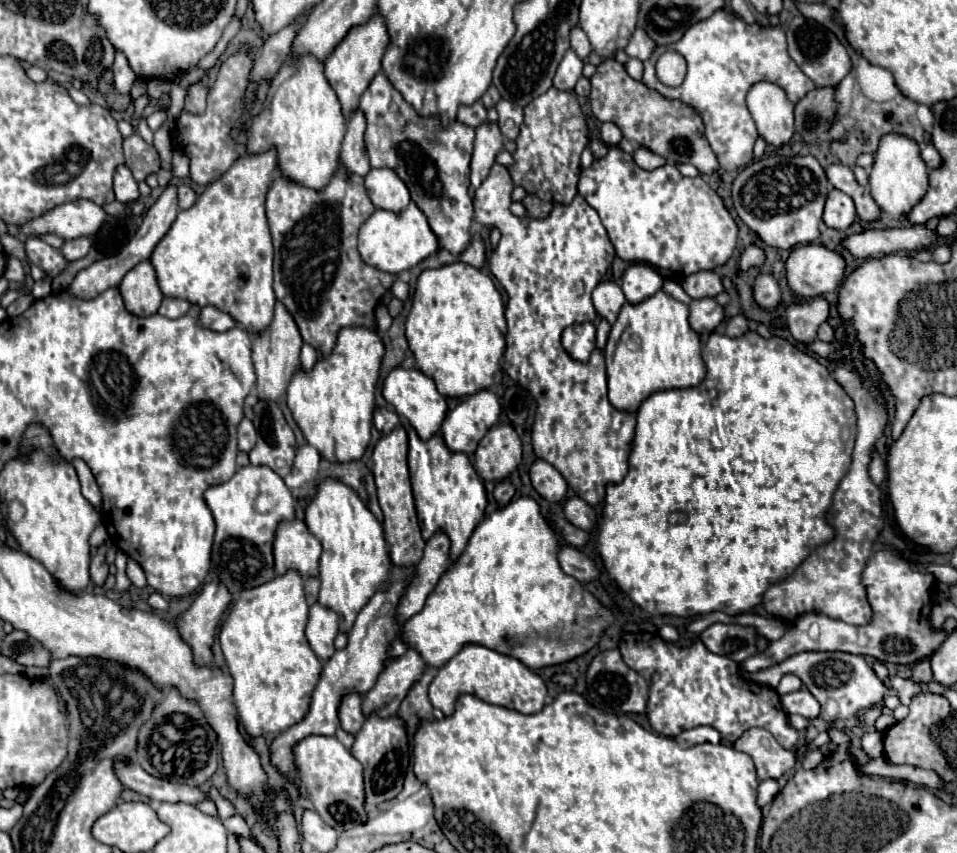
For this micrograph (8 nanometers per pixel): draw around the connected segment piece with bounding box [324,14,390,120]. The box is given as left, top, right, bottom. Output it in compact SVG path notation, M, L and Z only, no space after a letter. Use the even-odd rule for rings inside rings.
M374 14L366 24L352 28L346 34L346 38L336 46L336 50L326 58L324 76L330 82L330 86L334 88L334 92L338 94L338 100L342 104L342 114L346 120L352 116L352 112L356 112L360 96L364 94L364 90L368 88L372 78L380 72L382 52L386 50L388 42L390 42L390 38L386 36L386 24L382 20L382 16Z

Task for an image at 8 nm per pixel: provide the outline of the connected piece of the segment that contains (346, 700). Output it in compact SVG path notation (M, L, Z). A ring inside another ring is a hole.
M346 694L342 698L342 704L340 704L340 724L342 724L342 730L348 732L348 734L356 734L360 732L362 724L364 724L364 714L362 714L362 706L360 706L360 696L358 694Z

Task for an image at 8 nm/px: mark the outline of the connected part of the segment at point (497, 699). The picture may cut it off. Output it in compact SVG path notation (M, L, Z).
M468 644L438 670L436 678L430 684L430 702L444 716L452 716L456 700L462 694L472 694L488 704L512 708L522 714L536 714L544 708L546 684L538 674L530 672L520 660L498 654L478 644Z

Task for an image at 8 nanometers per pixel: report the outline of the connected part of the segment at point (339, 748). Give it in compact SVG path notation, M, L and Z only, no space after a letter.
M308 736L294 746L298 778L308 792L320 818L334 830L344 830L344 824L364 824L368 814L364 810L364 776L362 764L342 746L336 736Z

